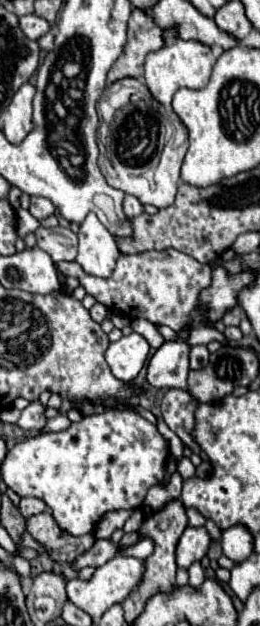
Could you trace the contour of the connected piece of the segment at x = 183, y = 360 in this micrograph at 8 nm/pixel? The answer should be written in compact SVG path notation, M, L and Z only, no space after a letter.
M185 325L177 339L165 341L147 361L147 383L151 383L157 389L185 389L187 373L189 373L189 351L191 345L187 343L187 337L191 333L191 327Z

